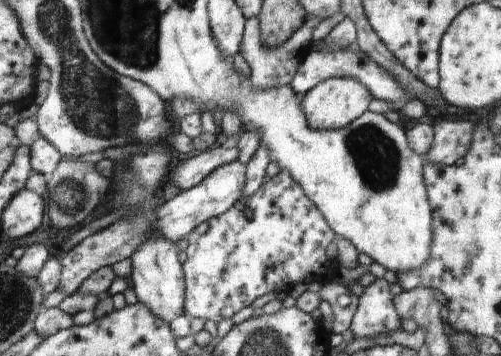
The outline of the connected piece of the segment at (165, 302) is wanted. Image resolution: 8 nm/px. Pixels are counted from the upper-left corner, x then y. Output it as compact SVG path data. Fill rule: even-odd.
M153 235L132 255L131 263L133 263L130 276L133 278L132 290L138 301L149 306L153 314L164 322L171 323L180 316L183 312L183 290L186 290L186 284L183 284L184 268L181 268L182 264L177 258L176 244L161 235Z

